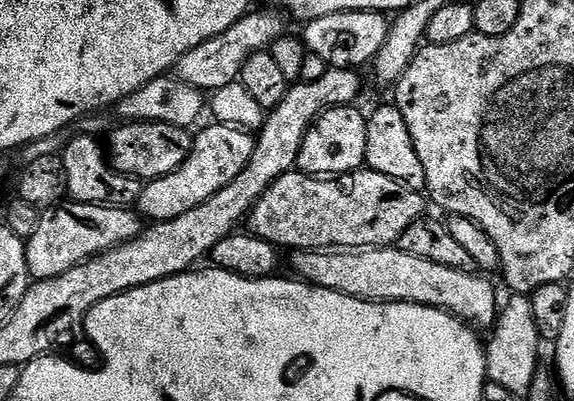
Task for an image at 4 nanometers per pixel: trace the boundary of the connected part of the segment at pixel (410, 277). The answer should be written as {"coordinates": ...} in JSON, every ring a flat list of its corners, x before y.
{"coordinates":[[400,247,362,248,360,250,318,250,307,248,297,250,288,257,287,264,293,267,292,275,316,288,335,290,339,294,354,296,360,300,379,300,387,302,411,302,432,308,442,308,452,316,458,316,474,329,492,329,497,322,499,300,493,289,492,279,473,272,451,270,407,254]]}

